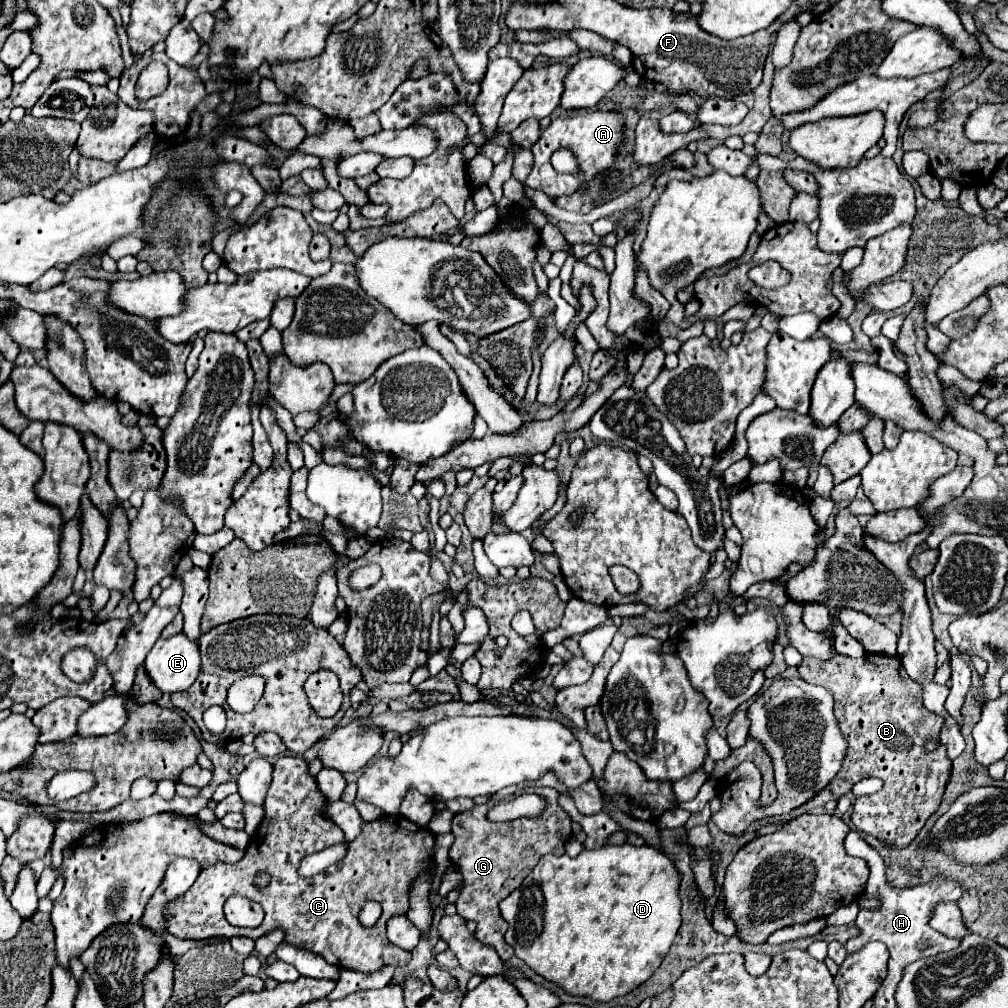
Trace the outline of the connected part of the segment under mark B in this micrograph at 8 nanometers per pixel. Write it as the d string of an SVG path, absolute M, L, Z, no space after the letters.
M832 649L832 657L828 661L816 659L816 657L804 657L798 665L798 673L802 679L814 685L822 685L828 689L836 701L834 715L838 719L838 727L848 741L848 751L842 763L842 769L836 773L832 783L828 785L828 791L834 797L846 795L848 789L866 777L880 777L884 779L884 787L879 792L868 796L857 797L853 804L851 820L854 826L876 837L890 849L904 849L912 843L912 839L920 833L926 819L938 809L940 799L944 795L946 783L950 779L950 759L946 755L946 747L942 751L926 755L924 741L928 737L938 739L944 717L928 711L922 703L922 687L908 677L904 671L904 665L900 663L898 655L878 655L878 653L866 653L860 659L852 659L846 655L840 655L836 649Z

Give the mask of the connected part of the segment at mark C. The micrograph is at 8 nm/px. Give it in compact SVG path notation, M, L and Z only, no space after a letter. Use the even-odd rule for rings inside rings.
M280 757L274 763L274 779L264 801L264 821L252 835L244 859L232 865L216 863L204 869L192 885L192 891L184 893L168 907L168 931L180 939L230 939L232 935L258 939L280 927L286 931L288 943L306 947L336 967L374 973L384 965L408 965L412 951L404 951L388 941L386 921L394 913L408 911L408 885L432 859L434 835L402 815L384 815L362 825L360 837L348 843L344 859L316 877L302 879L296 871L304 855L344 843L342 829L324 813L326 803L328 799L320 791L316 777L310 775L308 763L302 757ZM258 873L270 875L266 887L256 887L254 881ZM232 895L260 903L266 913L262 925L254 929L230 925L222 907ZM366 901L376 901L382 907L382 917L370 929L364 929L358 919Z

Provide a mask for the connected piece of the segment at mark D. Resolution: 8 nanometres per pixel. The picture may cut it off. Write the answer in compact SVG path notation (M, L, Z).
M624 843L592 851L582 849L574 859L568 855L544 855L522 885L500 903L502 917L510 925L506 941L512 945L516 957L568 993L594 1001L612 1001L644 983L668 953L682 923L680 883L680 869L664 851L648 843L644 847Z

